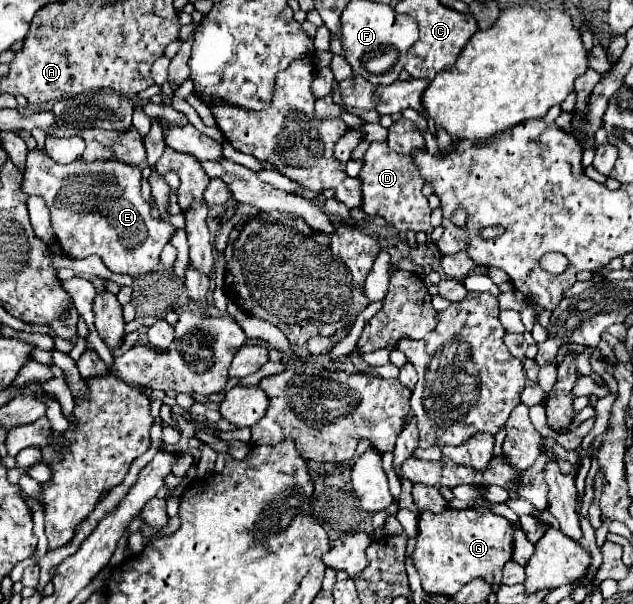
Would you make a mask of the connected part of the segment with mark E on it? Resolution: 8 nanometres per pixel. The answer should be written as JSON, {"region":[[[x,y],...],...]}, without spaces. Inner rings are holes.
{"region":[[[40,150],[28,152],[26,166],[24,192],[44,198],[56,242],[66,256],[86,258],[98,254],[108,270],[130,276],[142,276],[158,268],[160,254],[172,240],[176,228],[170,222],[150,216],[150,206],[142,198],[140,168],[112,160],[58,164]]]}

